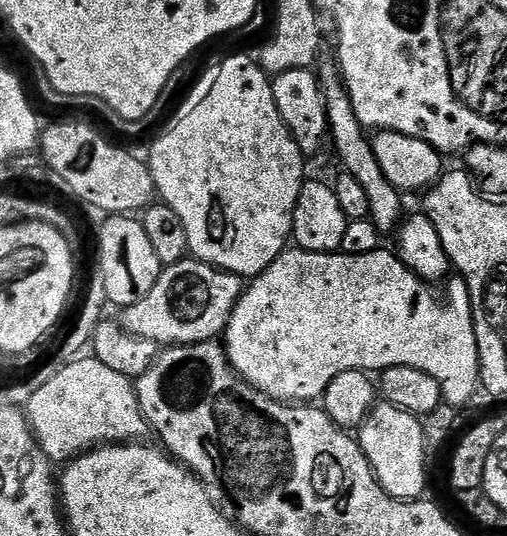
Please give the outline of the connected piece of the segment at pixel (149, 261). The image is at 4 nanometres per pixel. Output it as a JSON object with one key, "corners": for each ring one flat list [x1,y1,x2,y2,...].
{"corners":[[111,215,98,232,98,268,104,278,104,290,111,305,119,304,125,310,140,298,144,298,156,286,163,270,163,262,157,257,148,240,143,225,129,215]]}

